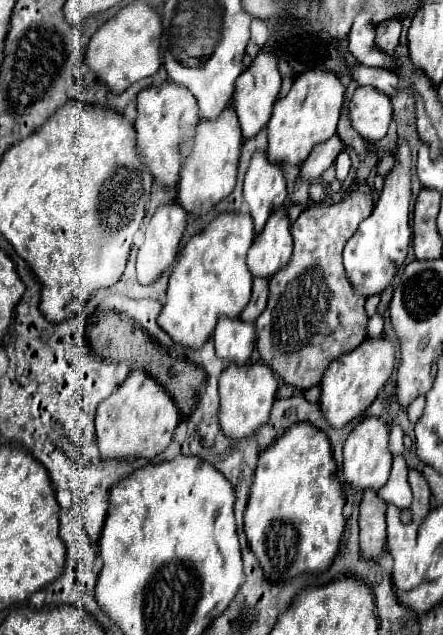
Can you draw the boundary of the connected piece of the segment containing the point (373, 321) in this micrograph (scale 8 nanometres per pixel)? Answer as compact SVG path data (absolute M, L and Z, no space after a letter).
M380 315L370 317L368 327L366 327L366 337L380 337L382 335L382 327L384 327L384 319Z

